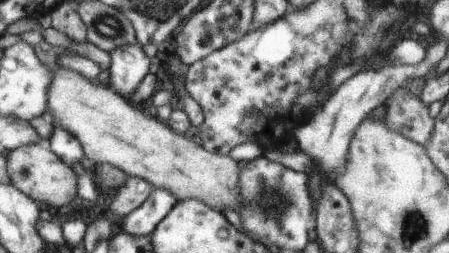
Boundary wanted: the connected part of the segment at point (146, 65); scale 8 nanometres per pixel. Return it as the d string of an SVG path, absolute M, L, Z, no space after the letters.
M139 44L124 45L109 53L110 85L120 96L128 99L150 71L150 58Z

